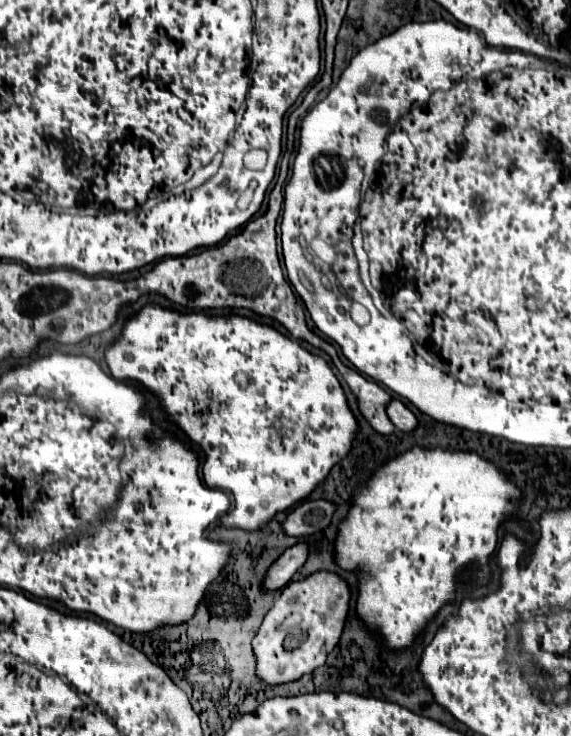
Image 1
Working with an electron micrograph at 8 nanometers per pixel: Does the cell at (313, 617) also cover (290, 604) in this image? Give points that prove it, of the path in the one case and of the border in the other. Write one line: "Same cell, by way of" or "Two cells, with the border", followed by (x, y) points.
Same cell, by way of (301, 609)

